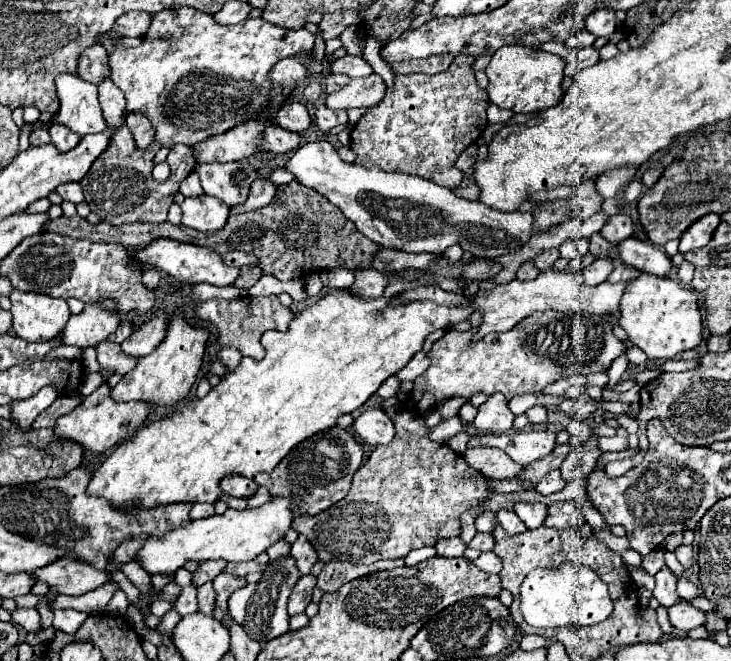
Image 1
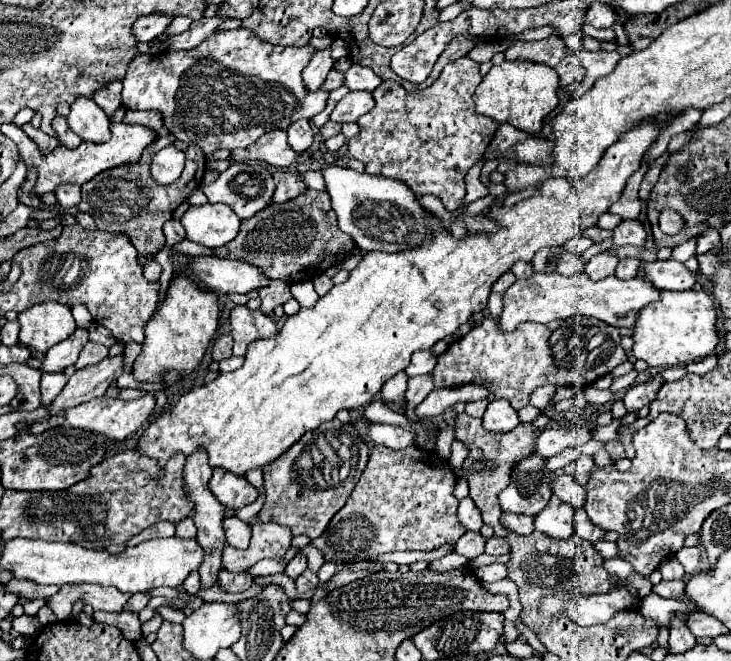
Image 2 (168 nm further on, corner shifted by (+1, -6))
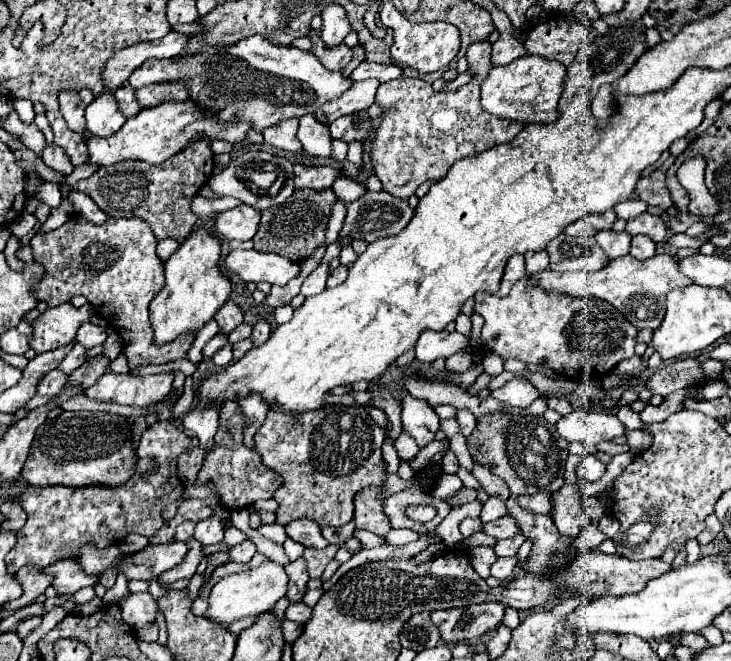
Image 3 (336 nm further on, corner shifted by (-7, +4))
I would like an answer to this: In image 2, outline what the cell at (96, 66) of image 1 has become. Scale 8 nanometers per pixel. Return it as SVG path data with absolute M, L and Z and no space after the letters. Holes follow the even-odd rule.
M113 81L113 83L107 83L105 87L101 87L101 91L97 91L93 101L97 105L101 105L103 111L111 117L113 111L121 105L121 81Z

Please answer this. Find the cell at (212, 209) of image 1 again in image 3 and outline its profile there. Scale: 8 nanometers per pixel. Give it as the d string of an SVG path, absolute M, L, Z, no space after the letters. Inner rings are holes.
M241 205L235 209L229 209L225 213L217 215L215 231L223 239L237 239L237 241L249 241L257 233L261 213L249 205Z

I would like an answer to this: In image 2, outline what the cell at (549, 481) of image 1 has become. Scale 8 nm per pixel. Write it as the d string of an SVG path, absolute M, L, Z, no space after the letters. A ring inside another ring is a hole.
M559 475L551 481L551 491L563 503L569 503L573 509L585 507L585 487L581 487L573 475Z

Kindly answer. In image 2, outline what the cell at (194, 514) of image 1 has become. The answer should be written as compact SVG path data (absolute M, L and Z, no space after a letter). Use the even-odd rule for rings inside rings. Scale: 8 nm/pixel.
M191 517L183 519L183 521L177 525L175 535L179 535L179 537L195 537L195 535L197 535L197 527L195 527L193 519L191 519Z

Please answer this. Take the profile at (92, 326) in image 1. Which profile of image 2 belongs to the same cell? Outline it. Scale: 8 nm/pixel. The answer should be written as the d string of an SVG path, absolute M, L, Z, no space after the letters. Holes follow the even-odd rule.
M75 329L75 333L73 333L69 339L57 343L55 347L51 347L51 349L47 351L45 361L43 361L43 365L41 365L41 371L57 373L57 371L63 371L65 367L73 365L73 363L77 361L77 357L79 357L81 349L83 349L85 343L87 343L87 337L89 337L87 329Z

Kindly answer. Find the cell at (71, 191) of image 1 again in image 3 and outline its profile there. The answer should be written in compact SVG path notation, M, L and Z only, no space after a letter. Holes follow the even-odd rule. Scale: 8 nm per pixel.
M47 143L47 147L41 153L41 159L47 167L51 167L63 175L71 175L71 171L73 171L73 165L71 165L69 157L65 155L65 151L53 143Z

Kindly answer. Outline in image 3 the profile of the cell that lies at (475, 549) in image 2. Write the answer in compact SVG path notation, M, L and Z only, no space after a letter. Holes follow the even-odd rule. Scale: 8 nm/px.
M501 517L497 521L491 521L491 523L485 523L483 525L483 533L495 537L495 539L507 539L507 537L513 537L517 533L521 533L517 529L517 523L513 521L513 517Z

